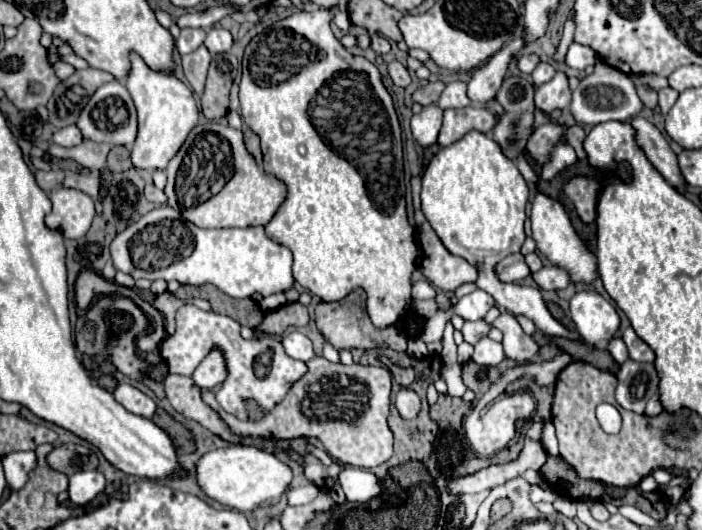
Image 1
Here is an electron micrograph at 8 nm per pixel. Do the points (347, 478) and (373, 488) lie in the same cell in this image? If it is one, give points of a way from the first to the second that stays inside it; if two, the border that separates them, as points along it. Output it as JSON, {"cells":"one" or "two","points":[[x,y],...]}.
{"cells":"one","points":[[360,486]]}

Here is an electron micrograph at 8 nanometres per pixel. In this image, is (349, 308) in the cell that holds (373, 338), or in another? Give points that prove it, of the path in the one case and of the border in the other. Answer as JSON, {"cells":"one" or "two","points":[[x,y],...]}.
{"cells":"one","points":[[363,322]]}

